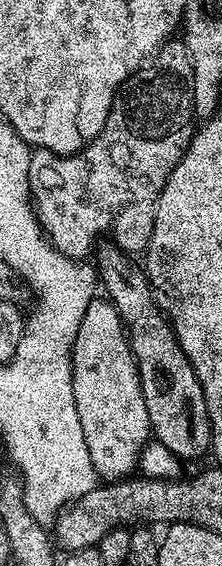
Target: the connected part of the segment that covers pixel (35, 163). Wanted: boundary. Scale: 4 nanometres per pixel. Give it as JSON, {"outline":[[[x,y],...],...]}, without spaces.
{"outline":[[[170,39],[157,50],[155,54],[155,62],[157,61],[157,69],[149,69],[150,67],[142,67],[137,70],[136,74],[129,78],[127,84],[118,93],[116,99],[113,100],[113,106],[109,109],[107,115],[107,123],[103,127],[103,131],[99,131],[99,135],[91,144],[80,149],[78,153],[70,153],[62,155],[60,153],[52,153],[46,149],[33,149],[29,155],[29,196],[33,202],[33,212],[37,214],[37,222],[41,224],[41,231],[49,238],[49,241],[55,246],[60,253],[66,253],[68,257],[85,259],[94,252],[95,246],[98,244],[99,238],[110,229],[112,240],[117,242],[119,248],[125,250],[130,255],[140,254],[142,251],[148,250],[149,240],[153,238],[153,220],[155,219],[155,207],[159,195],[163,191],[163,187],[167,183],[167,179],[171,175],[171,171],[179,163],[179,159],[185,154],[185,149],[189,146],[189,140],[193,138],[195,132],[195,110],[193,100],[195,99],[195,79],[193,78],[193,61],[189,58],[189,46],[181,39]]]}

